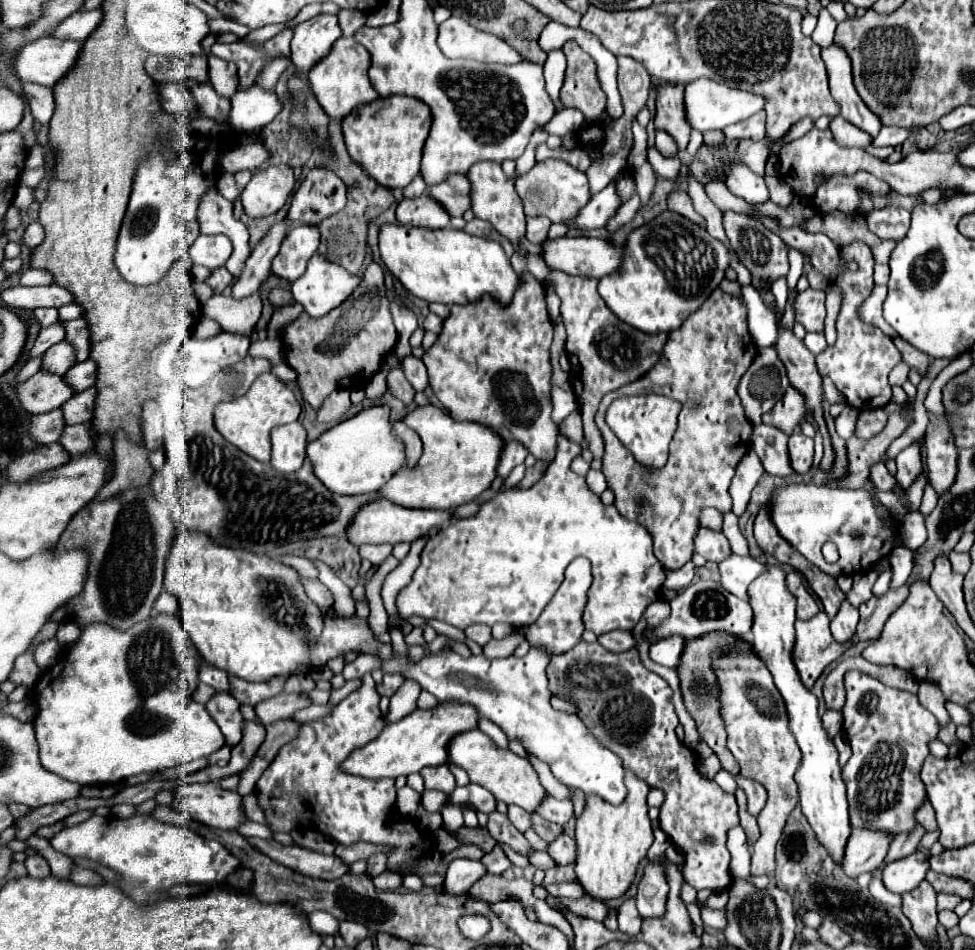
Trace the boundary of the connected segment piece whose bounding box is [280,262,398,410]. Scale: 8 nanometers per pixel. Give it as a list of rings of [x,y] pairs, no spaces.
[[[376,262],[368,264],[358,290],[354,290],[342,306],[318,320],[304,312],[302,318],[282,332],[280,338],[284,342],[288,366],[298,372],[302,398],[314,410],[322,406],[324,398],[334,388],[364,388],[366,382],[380,370],[384,356],[390,354],[398,342],[382,266]]]

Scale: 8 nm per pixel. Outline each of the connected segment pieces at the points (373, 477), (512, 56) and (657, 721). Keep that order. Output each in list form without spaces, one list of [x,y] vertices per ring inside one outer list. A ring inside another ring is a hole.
[[[374,406],[370,410],[362,410],[354,418],[344,420],[334,428],[326,430],[314,442],[308,442],[306,456],[312,462],[314,476],[330,492],[342,496],[376,492],[404,464],[404,448],[392,436],[388,424],[388,412],[390,410],[386,406]]]
[[[450,16],[446,22],[440,24],[438,42],[440,42],[440,50],[448,58],[478,60],[478,62],[490,60],[498,64],[514,64],[524,60],[502,38],[476,30],[466,20],[454,18],[454,16]]]
[[[580,642],[570,652],[552,656],[548,680],[552,694],[576,704],[578,716],[598,742],[622,758],[624,768],[630,768],[650,786],[664,790],[666,798],[660,806],[660,828],[670,836],[672,844],[684,852],[684,880],[696,890],[710,888],[718,892],[730,886],[726,834],[740,824],[736,798],[724,792],[714,780],[704,778],[696,764],[696,752],[678,740],[678,716],[670,700],[672,688],[668,682],[642,664],[638,650],[614,654],[604,650],[598,642]],[[708,834],[714,836],[714,844],[704,842]]]

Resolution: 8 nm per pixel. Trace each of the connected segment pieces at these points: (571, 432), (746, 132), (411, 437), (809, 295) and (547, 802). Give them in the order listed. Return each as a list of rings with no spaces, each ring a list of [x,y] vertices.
[[[578,414],[568,416],[568,418],[562,422],[560,432],[562,432],[566,438],[570,438],[570,440],[574,440],[574,442],[580,444],[580,442],[582,442],[582,418],[580,418]]]
[[[760,110],[760,114],[750,116],[748,120],[742,120],[738,124],[732,124],[724,128],[722,132],[728,138],[750,138],[750,140],[762,140],[766,136],[766,112]]]
[[[395,420],[391,425],[395,435],[404,443],[406,466],[410,469],[414,468],[422,454],[422,442],[418,434],[408,428],[401,420]]]
[[[812,290],[798,292],[794,300],[794,312],[796,322],[806,328],[806,332],[818,332],[824,334],[824,318],[826,318],[826,306],[824,306],[826,292],[824,290]]]
[[[548,794],[542,800],[542,806],[538,806],[536,814],[550,820],[550,822],[556,822],[556,824],[564,826],[574,816],[574,808],[572,808],[570,800],[556,800],[554,796]]]

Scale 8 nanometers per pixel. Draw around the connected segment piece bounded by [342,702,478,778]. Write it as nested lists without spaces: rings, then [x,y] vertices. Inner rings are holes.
[[[442,702],[434,710],[414,710],[402,720],[388,724],[374,742],[354,750],[346,762],[342,762],[342,770],[346,774],[362,776],[362,778],[398,778],[408,776],[412,772],[420,772],[424,766],[440,766],[448,762],[448,742],[452,736],[474,730],[478,724],[478,712],[472,706]]]

